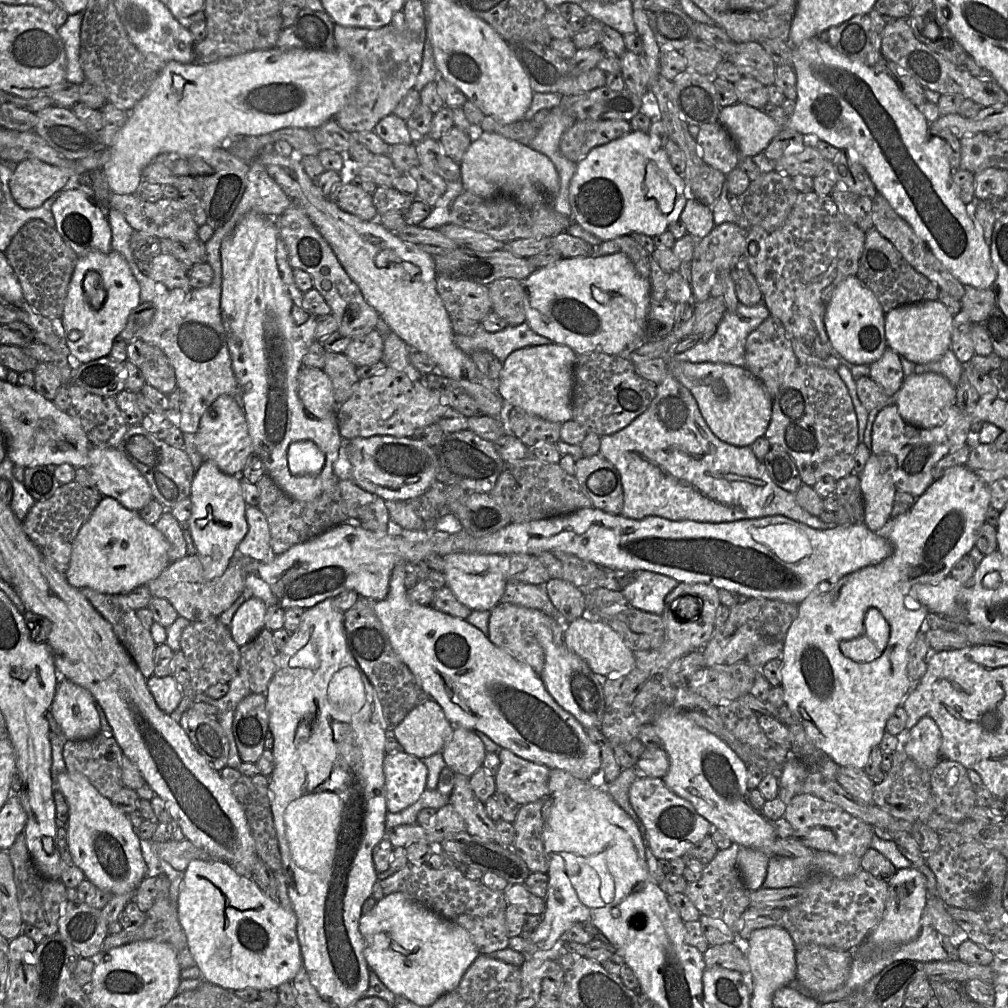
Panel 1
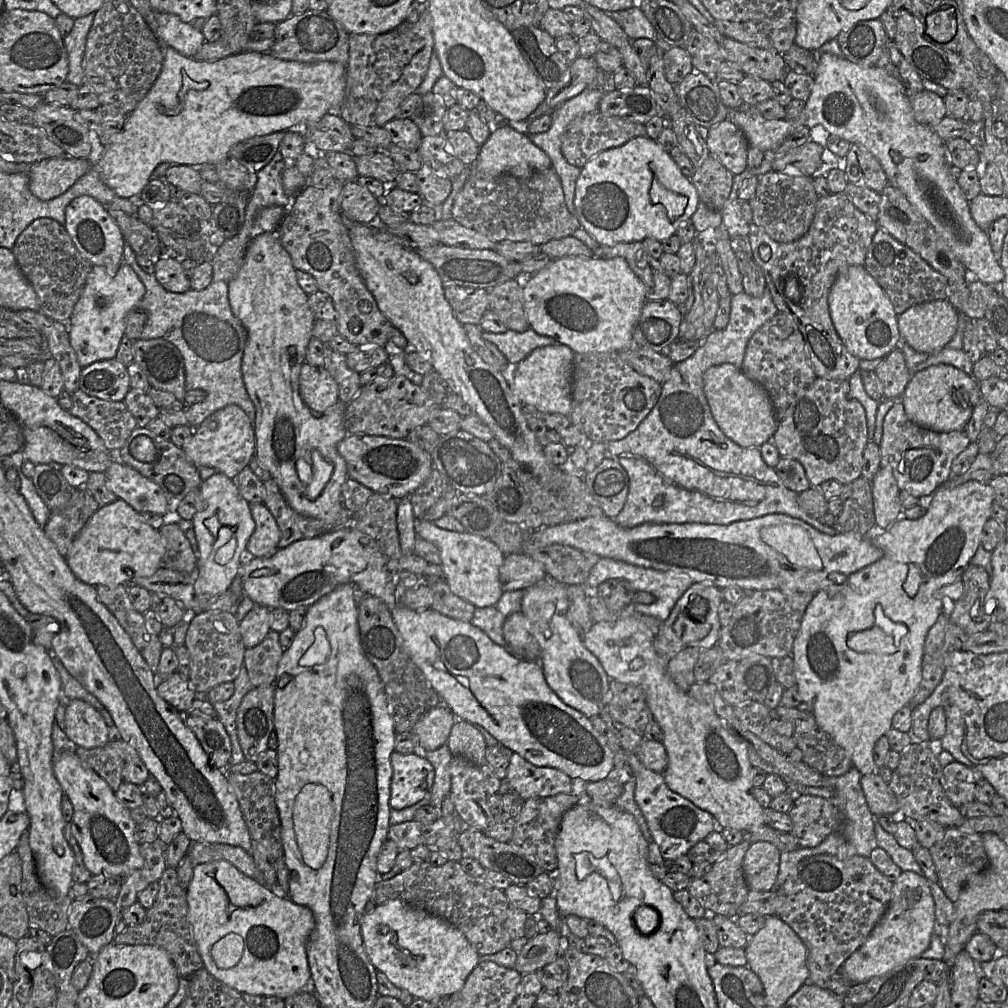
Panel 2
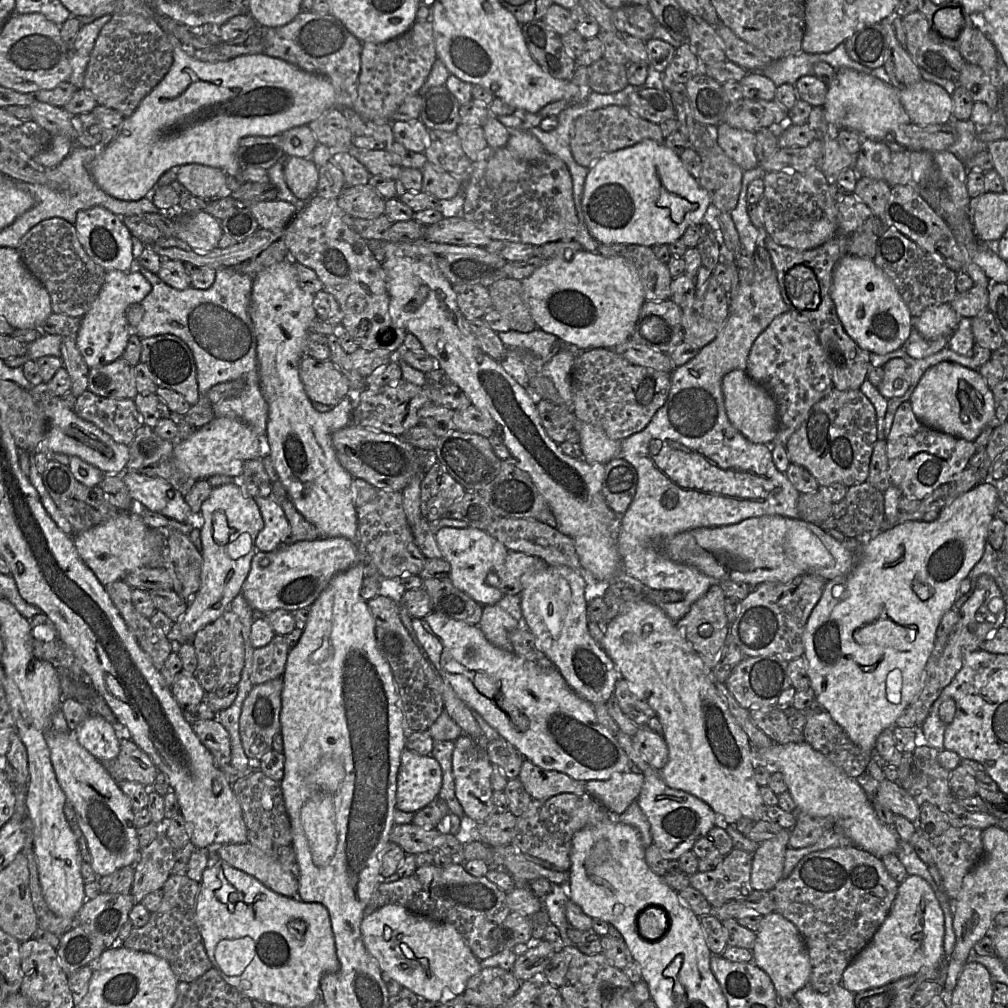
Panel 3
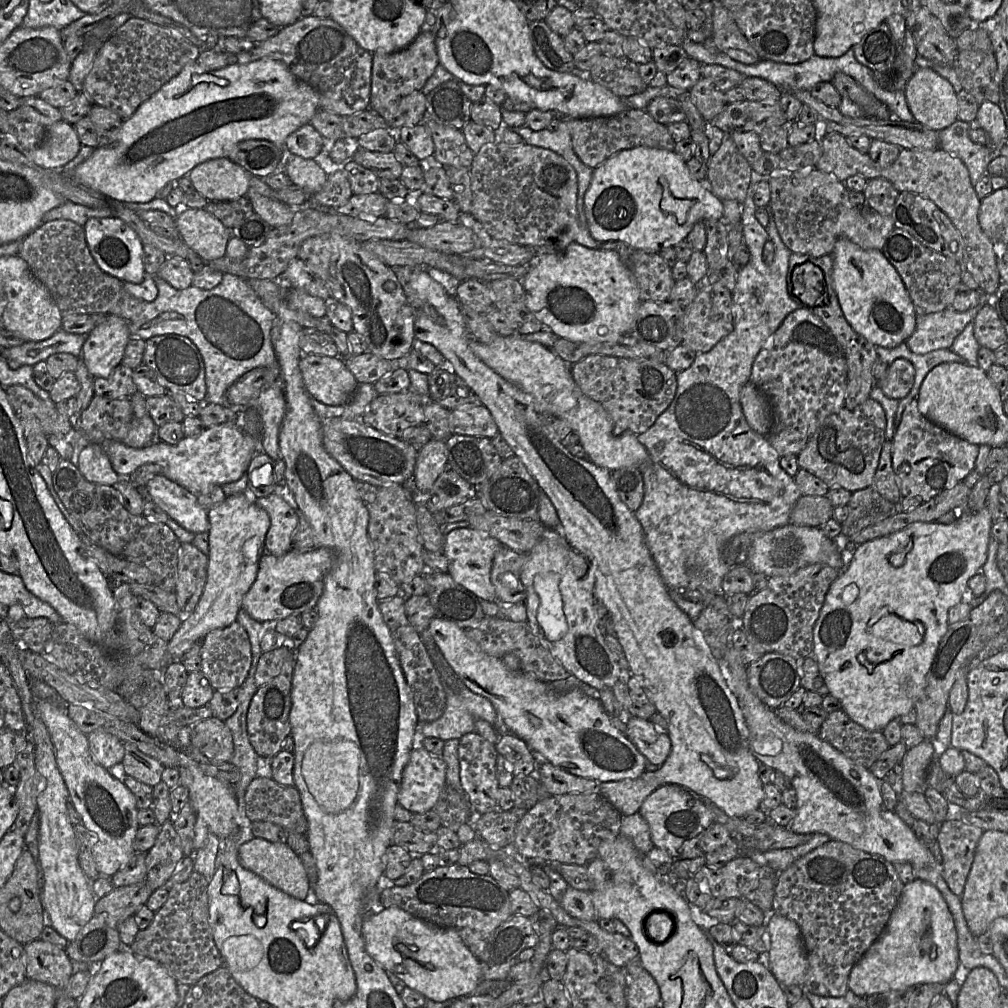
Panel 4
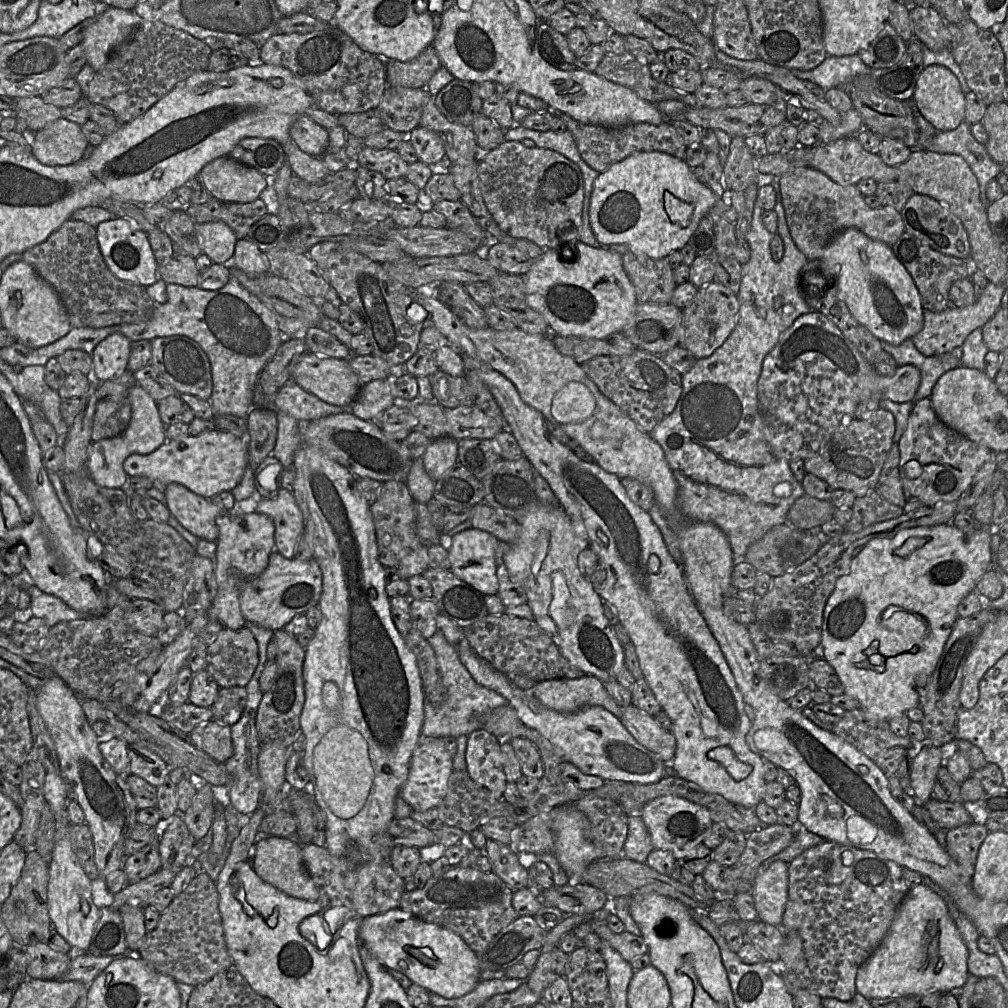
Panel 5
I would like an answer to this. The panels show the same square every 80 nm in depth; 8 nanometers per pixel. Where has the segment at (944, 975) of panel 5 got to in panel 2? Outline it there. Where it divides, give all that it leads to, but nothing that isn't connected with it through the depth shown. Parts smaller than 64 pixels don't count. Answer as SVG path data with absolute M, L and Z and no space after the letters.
M902 871L893 882L892 899L866 941L843 964L840 974L851 984L881 976L898 965L920 958L928 948L935 930L935 906L927 879L911 871Z

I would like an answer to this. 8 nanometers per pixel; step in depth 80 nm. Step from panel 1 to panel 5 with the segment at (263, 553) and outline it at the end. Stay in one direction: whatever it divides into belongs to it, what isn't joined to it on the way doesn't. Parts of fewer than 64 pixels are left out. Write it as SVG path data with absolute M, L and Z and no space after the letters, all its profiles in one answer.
M281 488L276 497L260 500L256 512L267 515L274 524L275 551L286 559L294 558L304 523L292 491Z

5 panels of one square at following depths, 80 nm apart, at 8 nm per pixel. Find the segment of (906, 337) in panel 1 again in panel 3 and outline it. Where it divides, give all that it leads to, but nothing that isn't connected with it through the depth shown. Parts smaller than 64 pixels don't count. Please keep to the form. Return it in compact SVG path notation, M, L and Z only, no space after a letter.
M950 303L932 305L914 317L913 329L926 339L949 337L957 328L959 319Z

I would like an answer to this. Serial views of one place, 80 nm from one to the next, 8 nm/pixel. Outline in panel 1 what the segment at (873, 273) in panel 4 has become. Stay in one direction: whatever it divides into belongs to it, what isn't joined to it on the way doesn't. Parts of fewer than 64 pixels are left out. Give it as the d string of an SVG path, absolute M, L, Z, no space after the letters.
M856 275L845 278L834 288L824 325L834 349L843 360L842 364L871 364L883 355L888 348L885 314L873 292Z

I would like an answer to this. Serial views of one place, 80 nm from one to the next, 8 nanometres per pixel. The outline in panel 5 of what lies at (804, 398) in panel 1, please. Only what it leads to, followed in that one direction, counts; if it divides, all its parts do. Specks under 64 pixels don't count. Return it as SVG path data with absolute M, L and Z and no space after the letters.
M883 408L872 411L865 419L854 417L848 424L840 425L830 436L826 437L813 457L803 460L804 468L807 473L826 481L834 490L851 491L856 497L865 496L877 485L881 469L893 445L894 433L895 418L891 412Z

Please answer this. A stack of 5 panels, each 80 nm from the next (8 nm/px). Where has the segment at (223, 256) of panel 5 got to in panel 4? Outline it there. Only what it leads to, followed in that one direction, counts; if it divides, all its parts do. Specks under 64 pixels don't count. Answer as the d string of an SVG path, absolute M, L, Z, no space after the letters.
M181 207L181 212L174 218L180 238L203 260L214 260L226 255L231 229L205 209L191 209Z

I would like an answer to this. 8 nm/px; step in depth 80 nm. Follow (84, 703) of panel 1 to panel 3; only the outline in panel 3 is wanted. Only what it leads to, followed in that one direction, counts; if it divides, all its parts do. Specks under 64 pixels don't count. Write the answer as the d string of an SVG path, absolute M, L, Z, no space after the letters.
M89 715L74 732L79 744L99 761L111 761L120 751L121 735L102 716Z

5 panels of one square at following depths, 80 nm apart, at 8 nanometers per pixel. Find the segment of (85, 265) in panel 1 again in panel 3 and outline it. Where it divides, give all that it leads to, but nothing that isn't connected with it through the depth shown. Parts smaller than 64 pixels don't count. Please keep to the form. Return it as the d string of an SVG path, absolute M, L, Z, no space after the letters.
M134 268L129 272L106 271L101 290L90 309L81 317L80 328L74 337L76 346L90 369L122 357L131 335L126 311L132 304L140 303L151 289L150 282Z

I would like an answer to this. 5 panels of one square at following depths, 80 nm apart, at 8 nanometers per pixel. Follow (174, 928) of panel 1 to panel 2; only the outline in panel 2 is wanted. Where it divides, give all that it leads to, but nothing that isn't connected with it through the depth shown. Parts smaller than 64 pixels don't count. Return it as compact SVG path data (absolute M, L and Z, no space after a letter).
M167 868L158 881L159 890L155 903L146 912L144 921L137 926L127 926L125 930L116 934L113 943L115 945L152 945L164 949L170 956L176 967L180 978L189 978L198 970L204 968L203 960L198 951L191 924L188 920L188 903L186 889L179 882L177 871L173 868Z

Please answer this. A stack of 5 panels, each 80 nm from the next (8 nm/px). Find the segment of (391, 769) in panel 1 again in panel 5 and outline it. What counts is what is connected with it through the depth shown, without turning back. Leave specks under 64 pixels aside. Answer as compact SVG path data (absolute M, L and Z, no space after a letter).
M443 737L423 738L413 752L408 778L399 795L415 812L437 809L446 796L453 771L453 755L446 750Z

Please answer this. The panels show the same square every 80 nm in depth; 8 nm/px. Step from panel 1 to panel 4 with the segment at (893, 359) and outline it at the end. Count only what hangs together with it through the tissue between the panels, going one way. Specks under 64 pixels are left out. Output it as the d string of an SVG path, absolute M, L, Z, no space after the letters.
M896 359L888 368L888 373L883 381L877 383L883 393L895 400L900 400L911 391L915 379L915 368L905 359Z

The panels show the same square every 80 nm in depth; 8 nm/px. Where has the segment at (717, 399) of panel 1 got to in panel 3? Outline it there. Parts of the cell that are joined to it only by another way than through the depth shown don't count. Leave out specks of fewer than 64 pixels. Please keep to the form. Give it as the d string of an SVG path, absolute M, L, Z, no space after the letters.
M733 369L722 379L722 391L727 417L733 427L753 444L770 445L778 434L778 409L774 397L761 385L753 381L743 369Z

